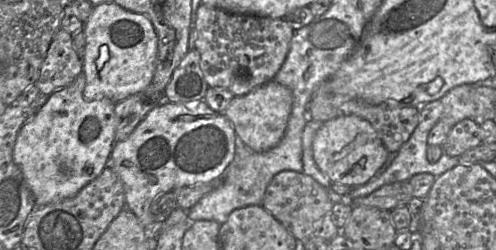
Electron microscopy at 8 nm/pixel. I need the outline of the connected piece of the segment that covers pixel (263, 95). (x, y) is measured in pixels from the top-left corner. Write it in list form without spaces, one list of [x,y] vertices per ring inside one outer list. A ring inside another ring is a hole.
[[[271,80],[244,96],[233,96],[224,115],[234,128],[236,137],[255,152],[266,152],[279,144],[284,136],[291,114],[293,95],[291,91]]]

